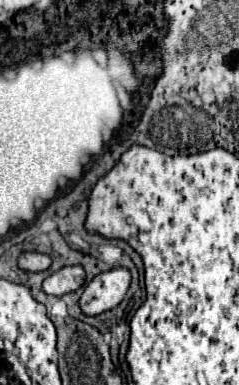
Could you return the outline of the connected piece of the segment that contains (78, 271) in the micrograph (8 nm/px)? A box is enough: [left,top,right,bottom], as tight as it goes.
[43,266,85,296]

